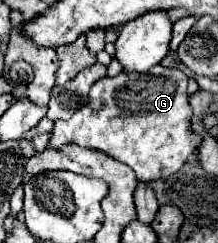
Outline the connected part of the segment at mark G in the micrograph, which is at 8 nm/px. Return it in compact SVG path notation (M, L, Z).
M156 65L146 75L120 73L116 77L104 77L92 85L90 101L82 109L68 121L56 121L50 145L58 149L64 143L76 143L98 149L126 163L138 181L164 179L174 175L202 141L192 131L194 113L188 99L188 77L180 69Z

